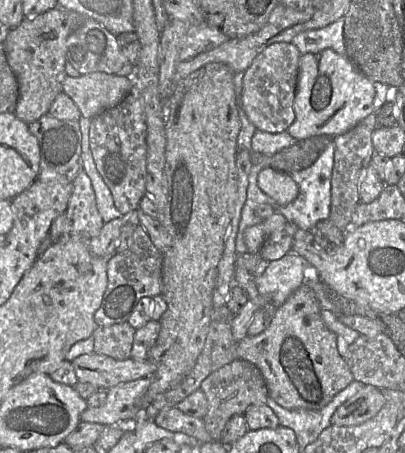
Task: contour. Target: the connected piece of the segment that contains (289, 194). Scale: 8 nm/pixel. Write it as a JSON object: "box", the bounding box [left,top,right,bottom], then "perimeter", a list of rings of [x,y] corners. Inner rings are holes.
{"box":[258,167,299,206],"perimeter":[[[266,167],[259,172],[258,186],[278,206],[291,203],[299,194],[299,186],[289,174],[271,167]]]}

